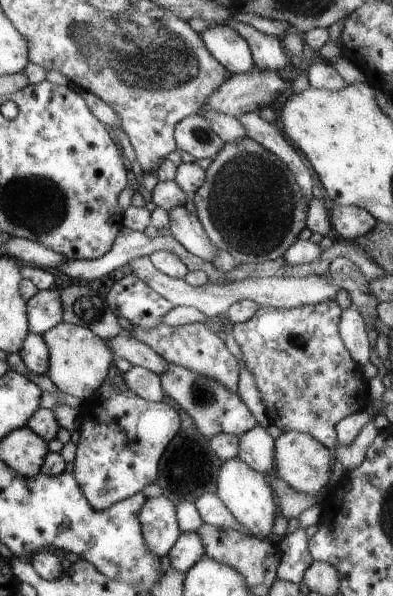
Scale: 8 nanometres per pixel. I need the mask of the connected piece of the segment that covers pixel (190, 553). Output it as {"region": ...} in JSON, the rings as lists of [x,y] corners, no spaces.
{"region":[[[182,532],[168,553],[171,567],[179,572],[187,573],[205,555],[205,546],[195,532]]]}

